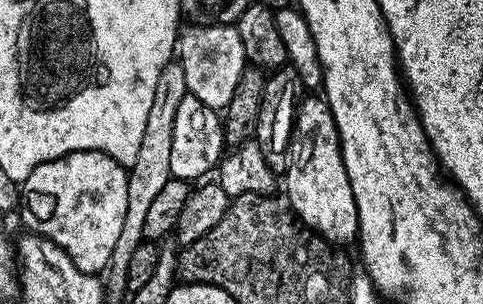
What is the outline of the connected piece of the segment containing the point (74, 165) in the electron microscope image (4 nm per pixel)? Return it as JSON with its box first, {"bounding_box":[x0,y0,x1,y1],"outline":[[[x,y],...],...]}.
{"bounding_box":[18,151,128,276],"outline":[[[75,151],[54,161],[46,161],[30,173],[22,184],[22,202],[18,215],[24,218],[29,232],[54,241],[74,261],[76,268],[87,275],[99,276],[112,260],[122,221],[126,221],[126,185],[128,173],[114,157],[101,151]]]}

